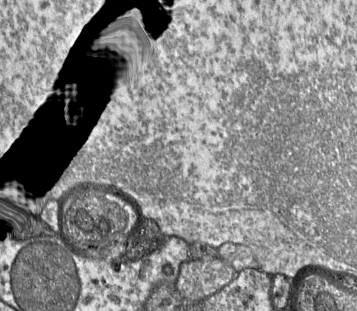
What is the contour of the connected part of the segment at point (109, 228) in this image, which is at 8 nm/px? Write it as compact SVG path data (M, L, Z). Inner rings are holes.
M77 187L59 199L60 234L75 249L105 247L127 238L138 226L140 213L135 204L111 188Z

